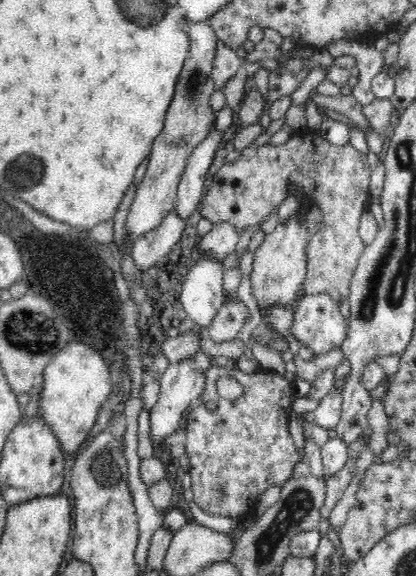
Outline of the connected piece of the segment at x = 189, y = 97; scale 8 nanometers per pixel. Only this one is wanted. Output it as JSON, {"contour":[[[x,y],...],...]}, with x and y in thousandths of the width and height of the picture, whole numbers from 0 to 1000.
{"contour":[[[502,36],[454,38],[452,47],[450,99],[445,99],[440,120],[421,148],[413,179],[394,203],[392,224],[385,226],[382,238],[373,238],[368,245],[349,311],[339,325],[329,326],[329,339],[322,339],[325,345],[320,345],[320,356],[313,356],[310,377],[303,380],[300,398],[315,401],[320,415],[375,396],[392,377],[416,365],[428,321],[450,290],[450,281],[469,255],[500,236],[512,217],[514,196],[502,172],[514,158],[507,123],[524,64]]]}

